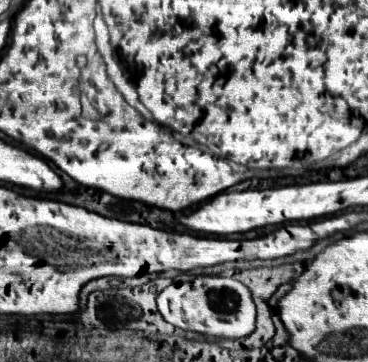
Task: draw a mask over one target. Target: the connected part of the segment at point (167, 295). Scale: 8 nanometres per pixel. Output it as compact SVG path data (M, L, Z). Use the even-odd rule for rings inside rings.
M198 276L192 282L172 284L158 294L156 304L164 320L182 330L224 338L242 338L254 330L256 308L252 302L252 294L242 282L234 278Z

